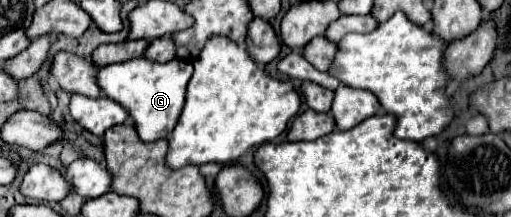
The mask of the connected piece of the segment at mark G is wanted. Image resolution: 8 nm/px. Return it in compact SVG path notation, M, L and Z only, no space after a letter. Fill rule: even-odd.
M133 58L121 64L109 64L99 68L97 84L105 92L105 98L115 100L117 104L125 106L129 116L135 122L137 136L143 142L155 142L159 138L167 138L177 124L177 118L183 110L185 102L185 88L193 74L193 64L185 60L171 60L165 64L151 62L147 58Z

